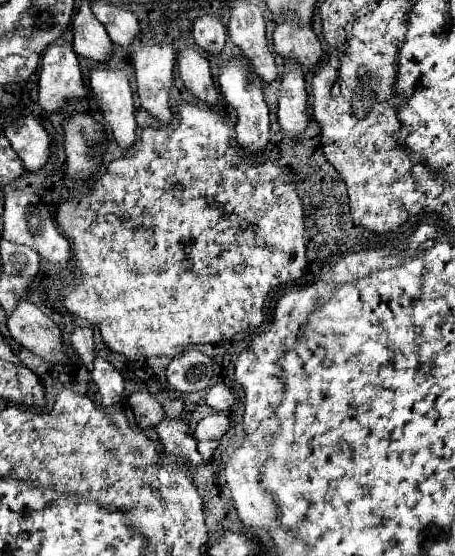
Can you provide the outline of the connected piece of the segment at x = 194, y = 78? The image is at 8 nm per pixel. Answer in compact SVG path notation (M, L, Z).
M183 48L177 54L177 68L181 74L181 80L185 82L187 90L207 102L217 106L219 104L219 92L213 82L213 74L209 68L209 60L195 48Z

